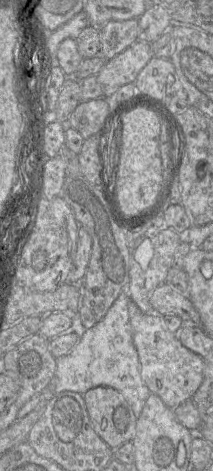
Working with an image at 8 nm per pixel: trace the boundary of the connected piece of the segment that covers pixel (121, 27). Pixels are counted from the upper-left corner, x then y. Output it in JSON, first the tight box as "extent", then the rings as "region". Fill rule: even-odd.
{"extent":[100,19,138,60],"region":[[[138,19],[109,21],[100,29],[100,55],[110,60],[138,40]]]}

